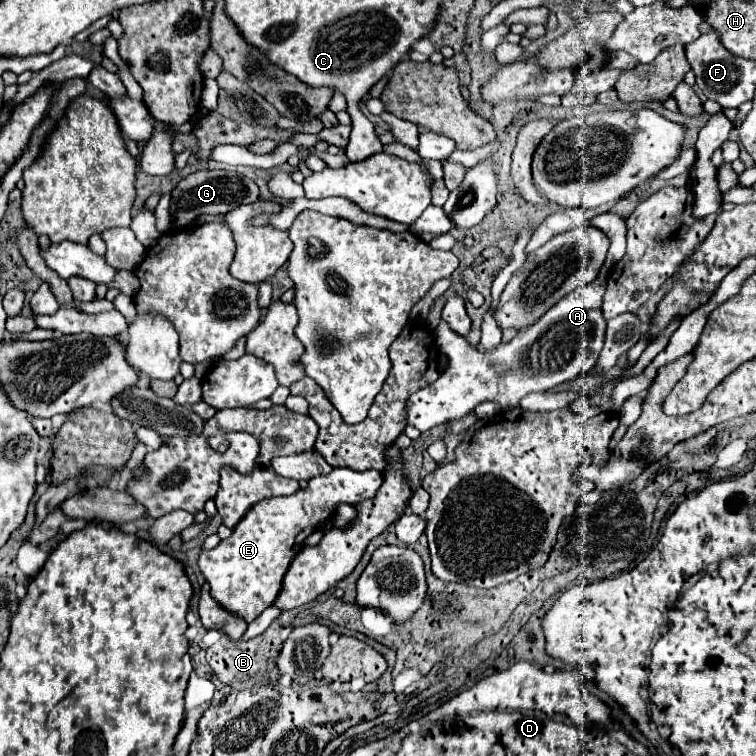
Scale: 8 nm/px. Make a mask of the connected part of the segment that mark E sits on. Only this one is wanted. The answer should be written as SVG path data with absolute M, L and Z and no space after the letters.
M334 468L326 476L310 478L308 486L278 498L266 498L250 508L250 512L236 524L232 534L212 550L202 550L198 568L210 584L210 596L230 614L252 622L264 608L268 608L282 586L288 564L300 552L306 536L322 530L326 520L334 518L340 504L360 504L374 498L382 486L378 470L348 470Z

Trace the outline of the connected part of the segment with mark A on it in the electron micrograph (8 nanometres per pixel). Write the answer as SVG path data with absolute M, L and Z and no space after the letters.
M594 280L570 292L534 324L526 326L522 332L518 330L510 342L500 342L492 350L484 350L482 346L474 348L466 338L450 332L450 328L440 322L436 328L436 346L446 352L448 368L438 380L410 396L406 408L408 424L426 432L466 416L482 402L496 402L502 410L516 408L526 394L550 390L590 370L604 344L606 320L602 320L600 310L604 288L600 280Z

